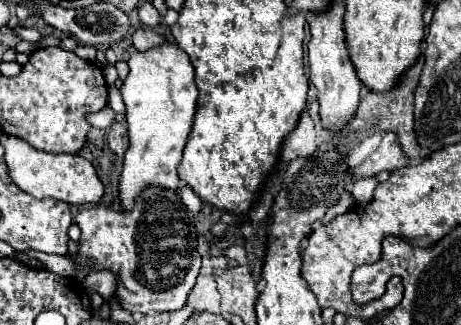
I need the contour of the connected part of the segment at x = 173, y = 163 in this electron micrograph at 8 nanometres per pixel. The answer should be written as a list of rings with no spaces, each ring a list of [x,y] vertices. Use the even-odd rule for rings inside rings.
[[[166,43],[146,53],[134,53],[128,61],[130,73],[120,89],[126,103],[126,121],[130,147],[124,155],[124,169],[118,181],[120,207],[132,211],[134,201],[146,187],[162,187],[178,191],[180,177],[176,167],[188,141],[198,89],[194,83],[194,67],[188,57],[174,45]]]

